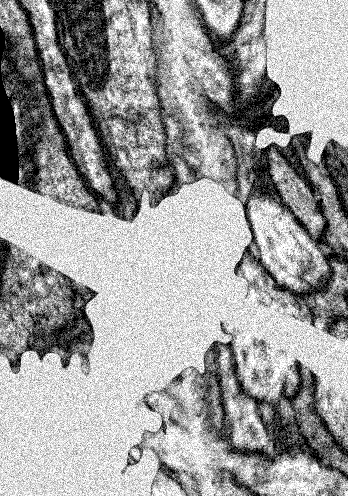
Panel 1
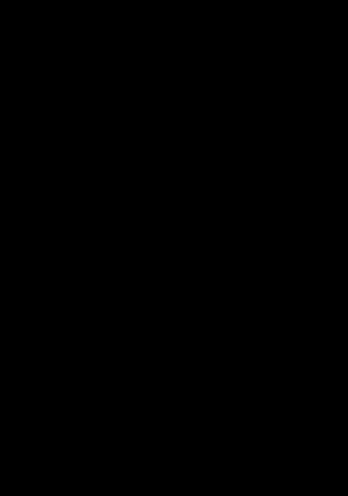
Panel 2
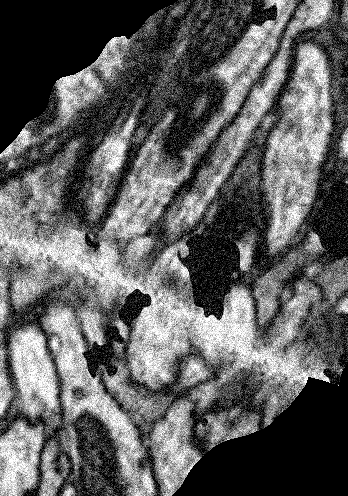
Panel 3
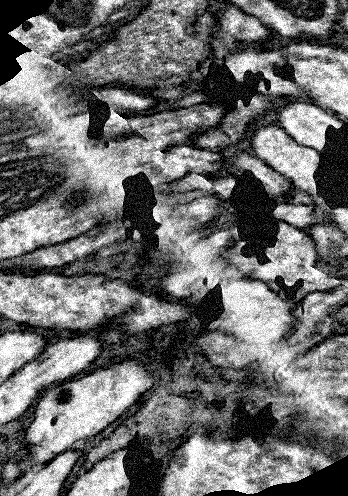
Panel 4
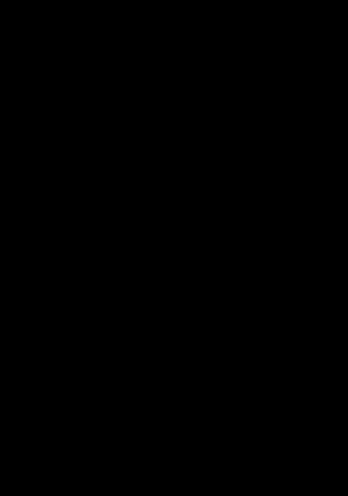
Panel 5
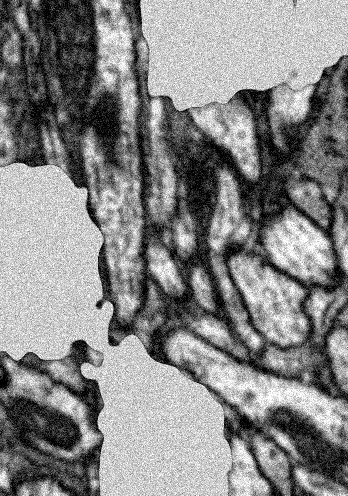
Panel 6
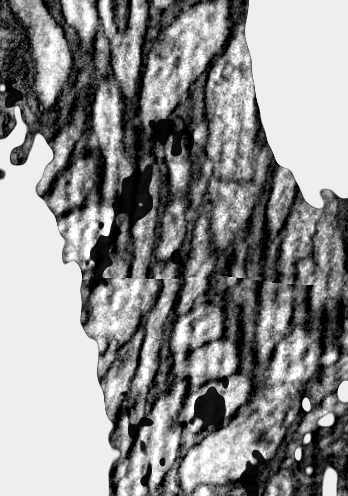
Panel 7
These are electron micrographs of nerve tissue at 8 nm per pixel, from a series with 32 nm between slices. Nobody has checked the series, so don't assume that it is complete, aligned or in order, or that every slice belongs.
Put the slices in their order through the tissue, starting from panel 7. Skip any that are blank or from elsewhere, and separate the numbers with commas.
7, 1, 4, 6, 3

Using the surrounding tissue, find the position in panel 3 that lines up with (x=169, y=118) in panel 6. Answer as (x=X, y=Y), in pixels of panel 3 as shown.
(x=247, y=146)

